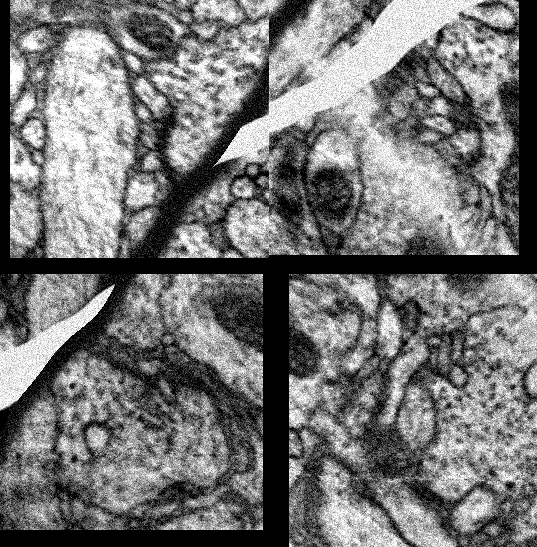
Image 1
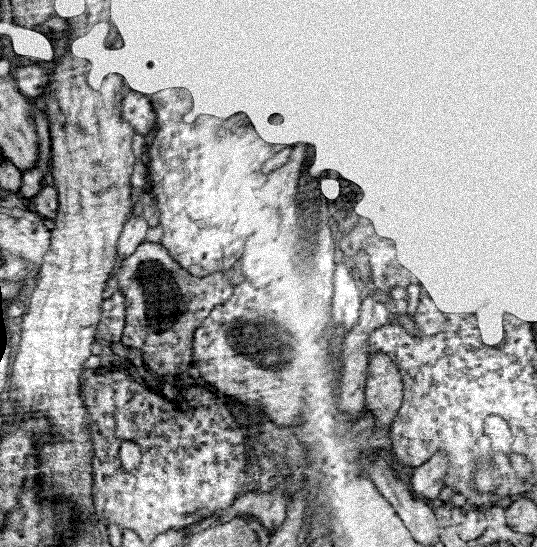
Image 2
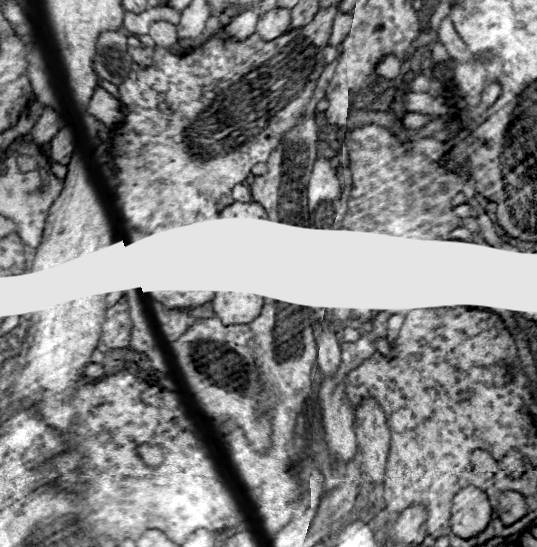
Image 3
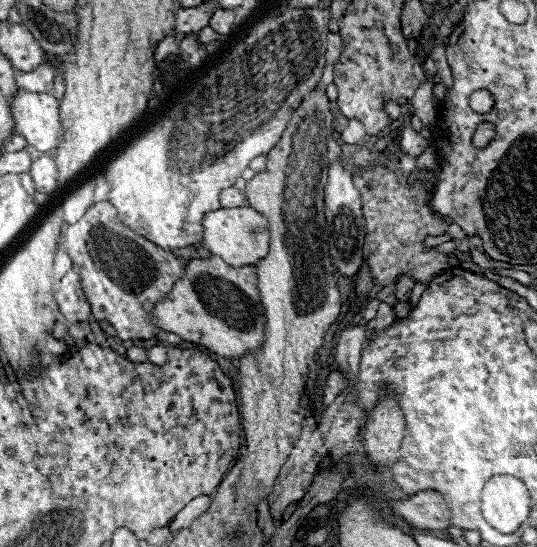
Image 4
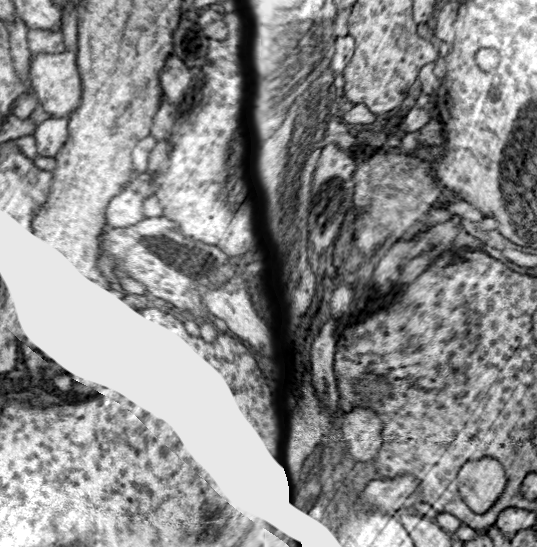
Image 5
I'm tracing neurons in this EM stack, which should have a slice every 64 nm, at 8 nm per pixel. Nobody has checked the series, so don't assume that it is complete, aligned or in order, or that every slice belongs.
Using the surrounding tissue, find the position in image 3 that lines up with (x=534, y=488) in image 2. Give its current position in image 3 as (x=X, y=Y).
(x=517, y=525)

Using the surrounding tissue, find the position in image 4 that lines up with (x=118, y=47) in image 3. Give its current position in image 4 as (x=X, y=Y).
(x=171, y=47)

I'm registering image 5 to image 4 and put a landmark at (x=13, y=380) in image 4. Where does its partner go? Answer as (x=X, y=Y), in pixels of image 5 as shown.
(x=24, y=422)

